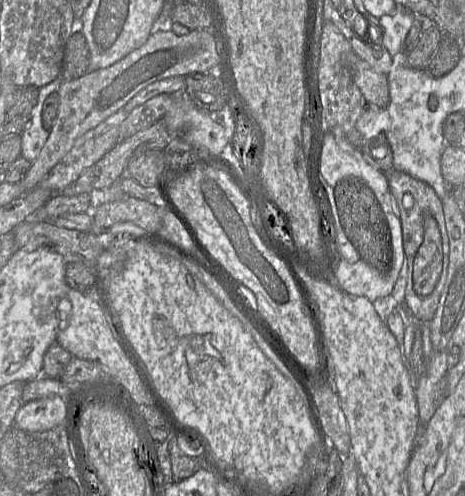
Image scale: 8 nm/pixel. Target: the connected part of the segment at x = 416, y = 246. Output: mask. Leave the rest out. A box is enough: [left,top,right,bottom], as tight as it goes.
[388,171,449,322]

